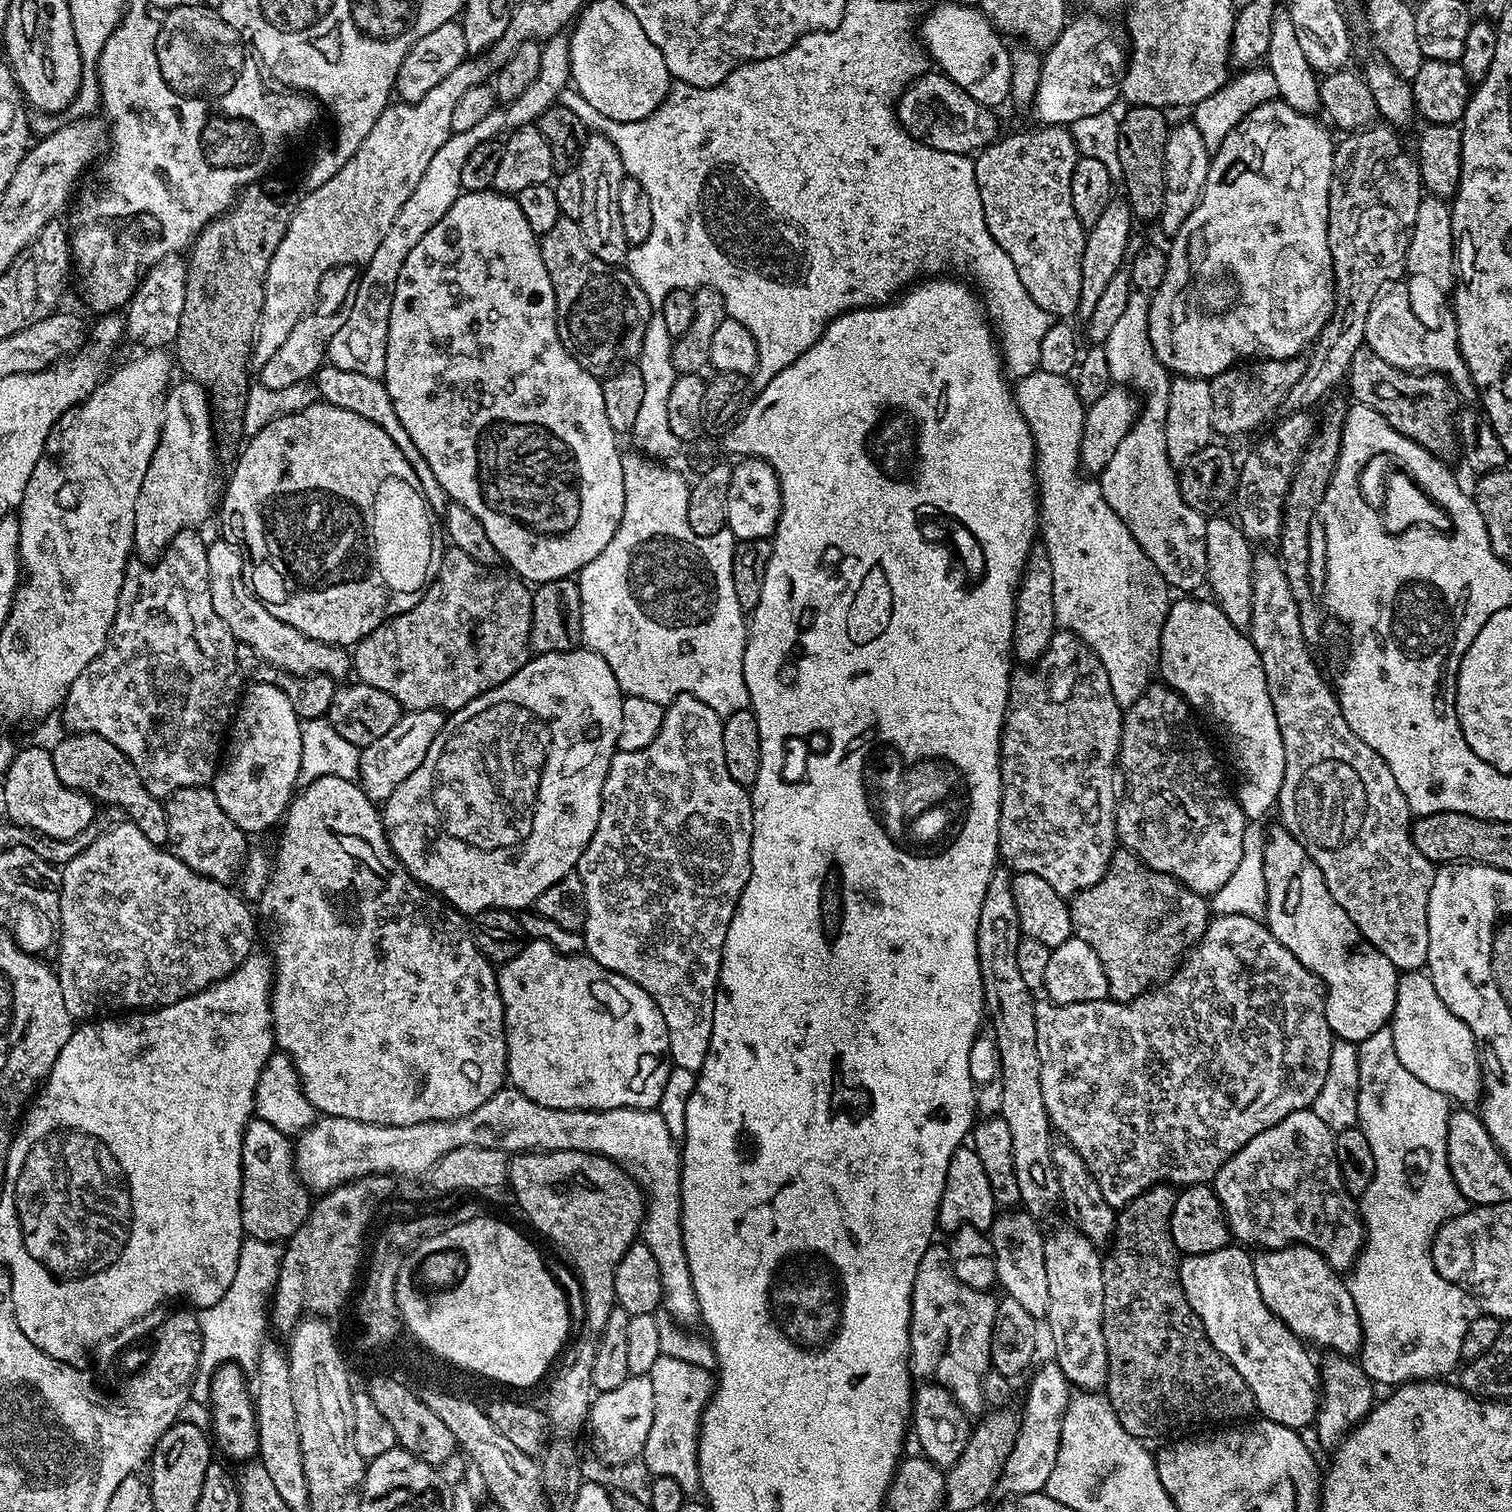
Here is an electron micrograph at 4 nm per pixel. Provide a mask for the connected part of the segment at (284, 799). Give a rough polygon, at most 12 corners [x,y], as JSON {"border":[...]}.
{"border":[[249,683],[212,777],[246,834],[279,825],[300,778],[302,721]]}

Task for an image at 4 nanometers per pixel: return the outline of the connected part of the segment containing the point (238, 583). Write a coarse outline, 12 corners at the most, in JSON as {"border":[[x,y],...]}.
{"border":[[208,544],[210,598],[239,643],[295,676],[350,672],[350,652],[306,638],[256,597],[240,549]]}

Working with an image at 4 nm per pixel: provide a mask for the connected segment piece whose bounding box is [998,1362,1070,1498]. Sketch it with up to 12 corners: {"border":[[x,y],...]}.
{"border":[[1055,1362],[1032,1376],[1000,1475],[1011,1498],[1043,1492],[1070,1399]]}

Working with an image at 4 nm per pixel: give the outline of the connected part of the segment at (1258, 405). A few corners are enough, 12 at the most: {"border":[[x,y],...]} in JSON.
{"border":[[1302,364],[1211,377],[1212,431],[1248,432],[1279,409]]}

